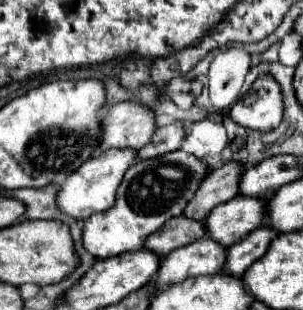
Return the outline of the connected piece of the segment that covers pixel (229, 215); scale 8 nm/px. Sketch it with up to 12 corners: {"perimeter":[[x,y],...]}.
{"perimeter":[[235,196],[219,204],[205,228],[233,246],[267,218],[267,202]]}

